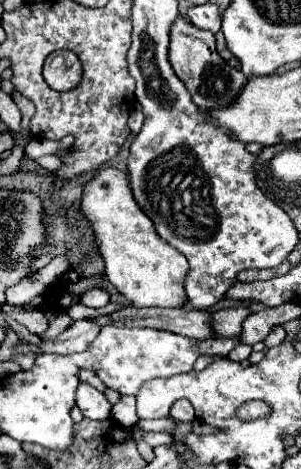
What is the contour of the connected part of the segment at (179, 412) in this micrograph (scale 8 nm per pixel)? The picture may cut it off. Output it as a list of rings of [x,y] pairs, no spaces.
[[[177,400],[171,408],[171,418],[181,420],[181,422],[193,422],[195,420],[195,410],[193,410],[193,406],[189,406],[189,402]]]

